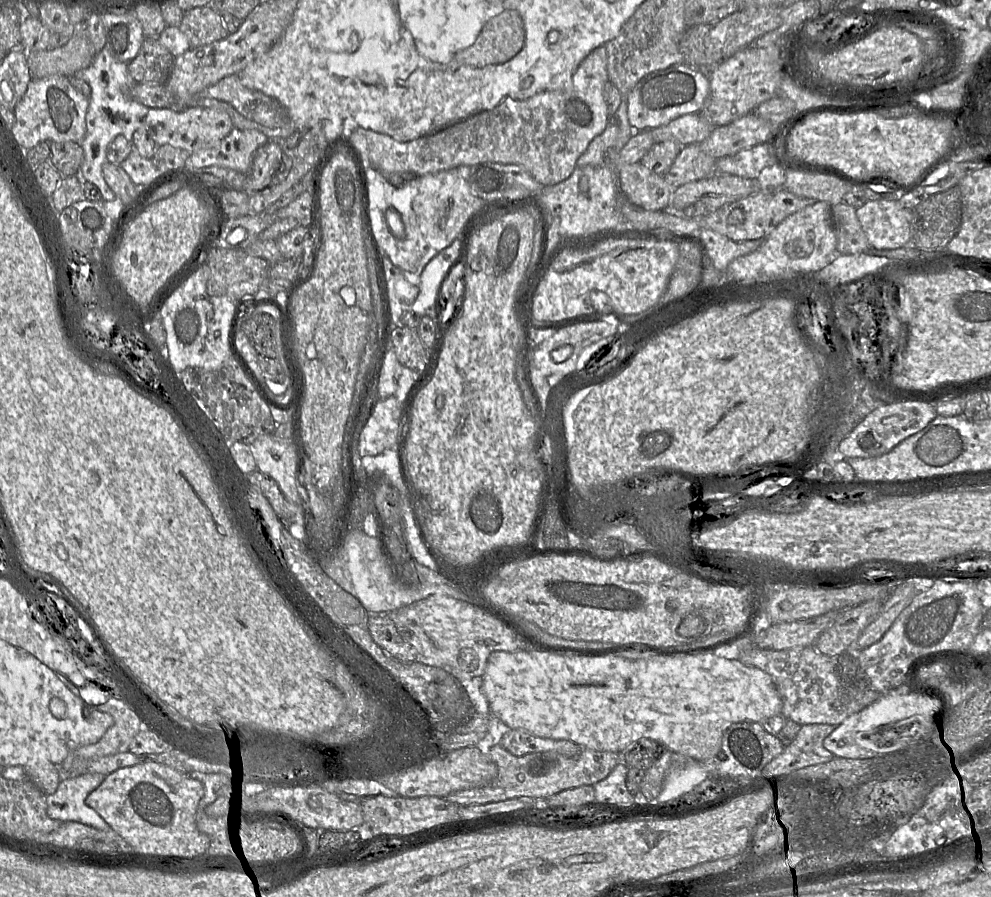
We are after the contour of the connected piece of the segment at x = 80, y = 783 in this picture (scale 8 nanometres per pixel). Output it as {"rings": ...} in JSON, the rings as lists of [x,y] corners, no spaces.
{"rings":[[[85,773],[75,778],[62,779],[57,790],[53,794],[46,795],[49,817],[108,830],[109,825],[86,804],[87,796],[103,782],[106,776],[100,773]]]}

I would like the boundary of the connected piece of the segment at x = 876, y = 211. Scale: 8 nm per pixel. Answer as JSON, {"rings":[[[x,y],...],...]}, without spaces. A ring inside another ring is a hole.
{"rings":[[[897,200],[866,201],[863,206],[856,208],[856,214],[873,248],[897,249],[904,247],[912,238],[913,211],[903,207]]]}

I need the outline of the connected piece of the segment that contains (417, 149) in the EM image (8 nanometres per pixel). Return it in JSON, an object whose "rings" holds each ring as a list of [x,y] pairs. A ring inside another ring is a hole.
{"rings":[[[600,46],[580,63],[566,88],[524,100],[506,98],[490,110],[411,141],[400,142],[358,127],[350,135],[350,143],[361,154],[365,167],[373,167],[395,186],[426,174],[484,162],[519,165],[543,185],[554,185],[573,174],[578,159],[608,125],[609,108],[604,99],[604,86],[609,82],[607,61],[606,47]]]}

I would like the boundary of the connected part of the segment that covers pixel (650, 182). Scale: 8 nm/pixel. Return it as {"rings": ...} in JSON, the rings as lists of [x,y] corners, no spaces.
{"rings":[[[641,163],[622,164],[618,174],[619,188],[633,204],[647,210],[664,211],[673,188]]]}

